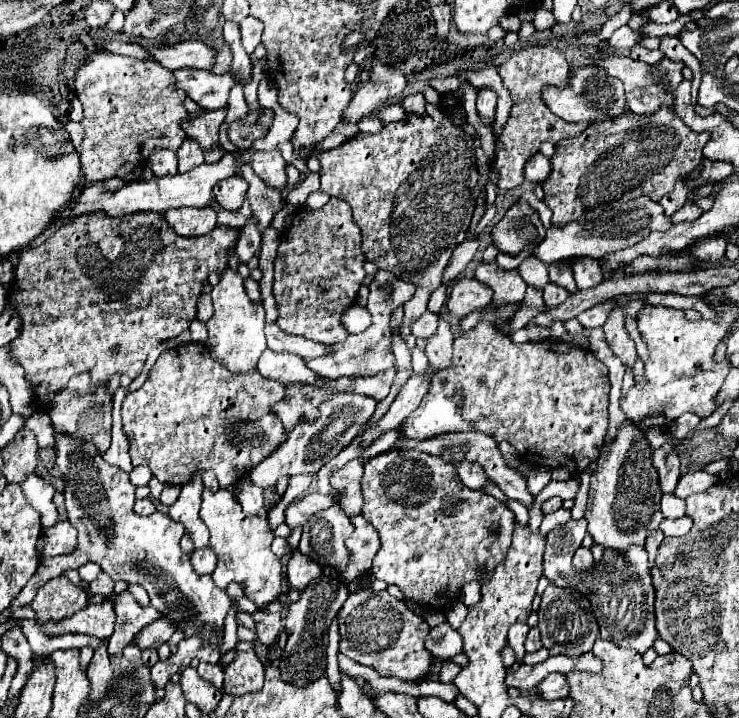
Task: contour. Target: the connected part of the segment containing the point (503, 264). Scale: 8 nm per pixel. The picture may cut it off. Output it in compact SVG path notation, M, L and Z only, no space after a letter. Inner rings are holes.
M523 250L521 254L515 254L515 256L505 254L505 252L499 252L497 264L499 264L499 268L519 268L521 260L527 258L527 256L531 256L531 254L533 254L533 250Z

